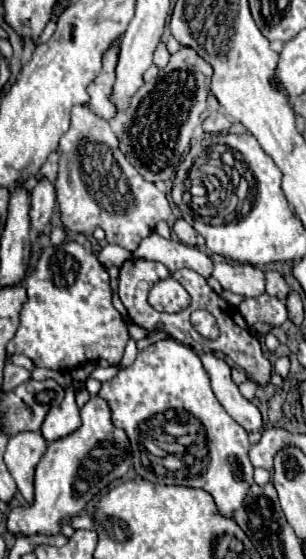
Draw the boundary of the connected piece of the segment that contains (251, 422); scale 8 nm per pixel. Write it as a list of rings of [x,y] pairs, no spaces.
[[[202,353],[200,361],[210,377],[212,391],[220,405],[228,411],[228,415],[242,425],[248,433],[250,431],[262,431],[262,415],[256,405],[252,405],[248,399],[244,399],[238,391],[238,387],[232,383],[230,367],[224,359],[214,357],[212,353]]]

